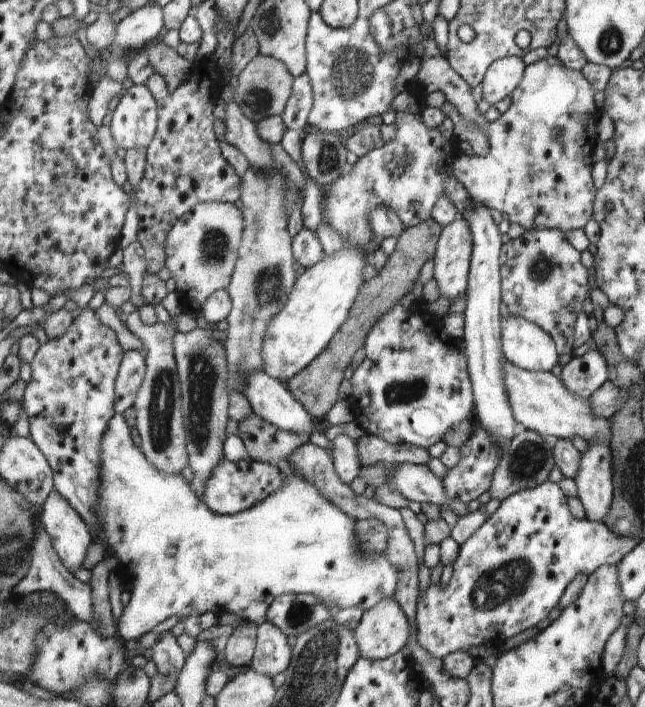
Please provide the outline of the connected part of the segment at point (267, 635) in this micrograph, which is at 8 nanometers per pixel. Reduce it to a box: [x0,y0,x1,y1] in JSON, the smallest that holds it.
[249,621,291,678]

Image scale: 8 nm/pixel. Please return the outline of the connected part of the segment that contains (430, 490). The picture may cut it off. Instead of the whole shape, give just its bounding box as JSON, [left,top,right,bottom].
[388,463,469,517]

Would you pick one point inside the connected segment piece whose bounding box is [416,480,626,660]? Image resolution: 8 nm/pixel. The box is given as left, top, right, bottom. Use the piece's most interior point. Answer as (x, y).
(513, 570)

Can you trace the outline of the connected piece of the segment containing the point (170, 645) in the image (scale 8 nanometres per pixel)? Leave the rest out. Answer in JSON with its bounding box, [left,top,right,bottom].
[153,632,188,678]

